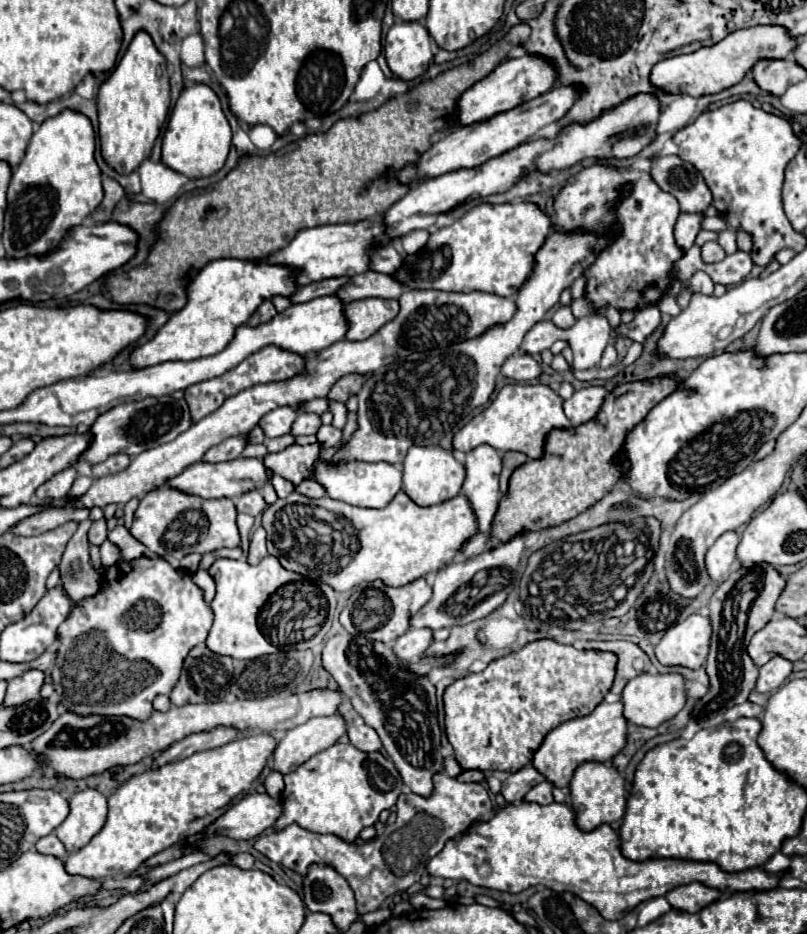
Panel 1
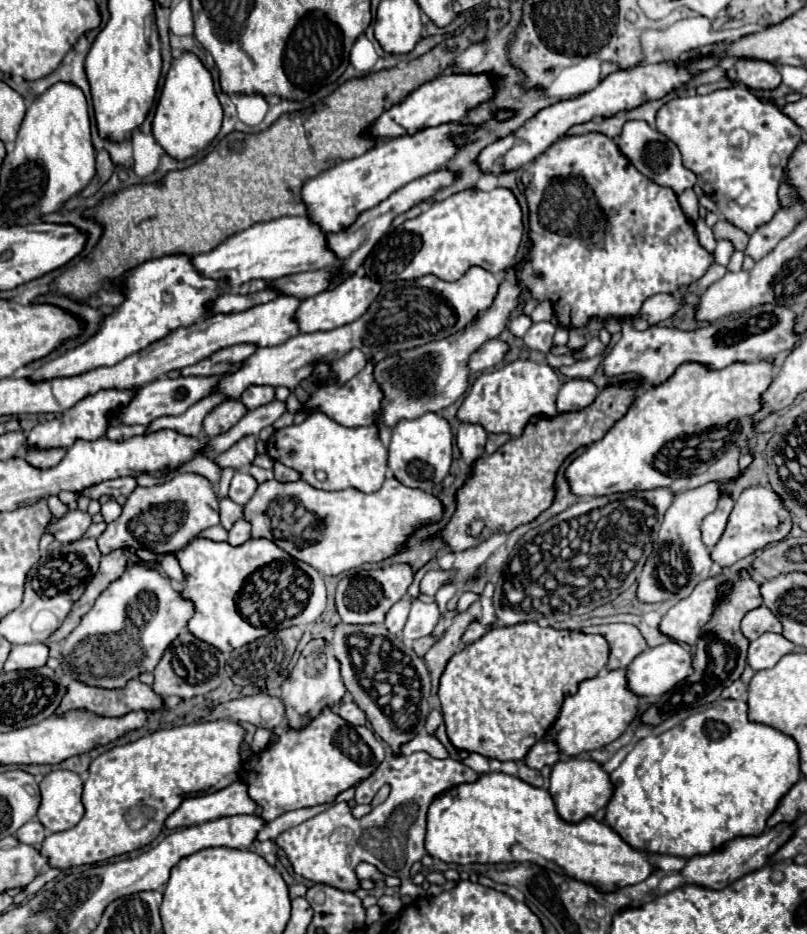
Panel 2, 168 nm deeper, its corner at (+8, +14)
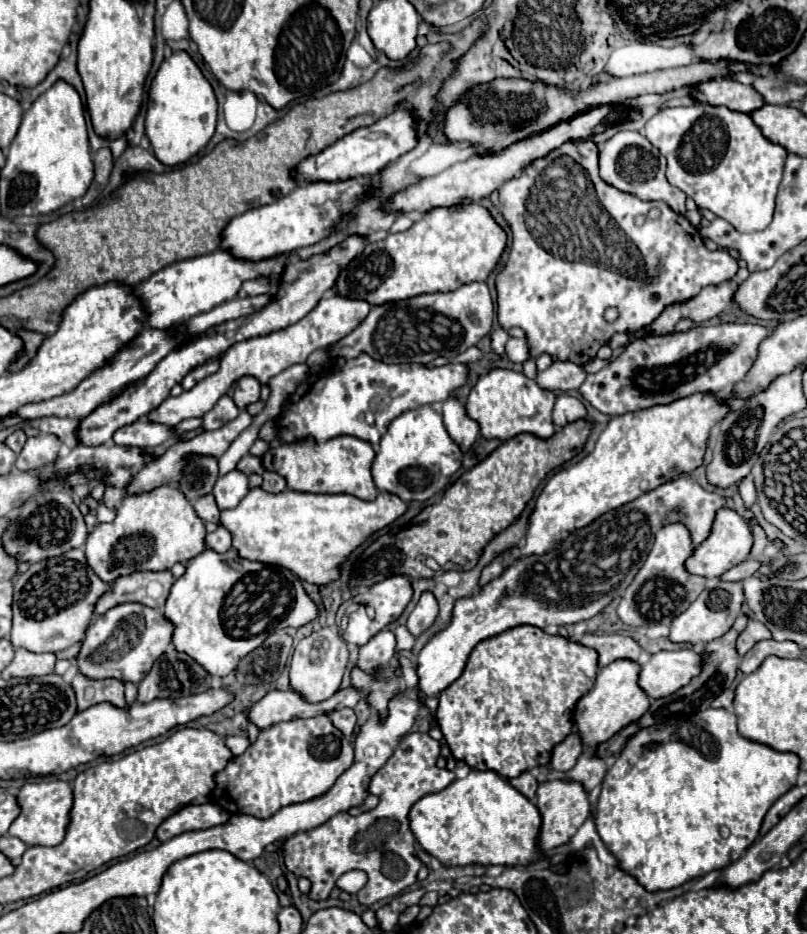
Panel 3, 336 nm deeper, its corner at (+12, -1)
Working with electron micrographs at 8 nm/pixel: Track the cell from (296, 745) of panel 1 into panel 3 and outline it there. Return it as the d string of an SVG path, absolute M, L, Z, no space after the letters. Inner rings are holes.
M321 627L301 639L291 657L291 689L299 691L307 701L317 703L329 699L339 687L349 665L349 647L335 627Z

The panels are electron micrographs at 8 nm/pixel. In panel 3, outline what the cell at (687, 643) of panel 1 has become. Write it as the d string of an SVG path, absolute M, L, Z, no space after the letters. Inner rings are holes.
M717 583L711 591L705 589L691 605L687 611L683 611L681 615L677 615L671 623L671 633L669 633L669 639L675 641L675 643L707 643L707 641L713 641L721 635L725 635L729 631L729 627L733 625L733 621L737 619L737 615L741 613L741 607L743 607L743 601L745 601L745 595L743 595L743 585L741 583Z

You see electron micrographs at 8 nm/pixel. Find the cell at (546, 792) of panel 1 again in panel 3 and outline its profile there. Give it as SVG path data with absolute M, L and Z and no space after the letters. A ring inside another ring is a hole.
M525 771L525 773L521 773L519 777L515 777L515 779L509 779L509 783L517 789L517 791L521 791L531 803L535 803L535 791L537 791L537 779L529 773L529 771Z

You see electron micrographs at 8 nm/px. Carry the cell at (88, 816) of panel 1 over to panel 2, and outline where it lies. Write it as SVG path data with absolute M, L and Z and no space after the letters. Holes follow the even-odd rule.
M57 770L47 774L39 786L43 802L37 818L47 832L63 832L83 818L83 780L79 774Z

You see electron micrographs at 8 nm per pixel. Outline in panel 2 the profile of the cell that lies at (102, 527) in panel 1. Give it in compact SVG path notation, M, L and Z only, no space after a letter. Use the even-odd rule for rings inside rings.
M69 510L69 514L61 520L53 518L49 524L49 532L55 534L55 540L59 542L73 542L83 536L83 532L91 526L91 516L81 510Z

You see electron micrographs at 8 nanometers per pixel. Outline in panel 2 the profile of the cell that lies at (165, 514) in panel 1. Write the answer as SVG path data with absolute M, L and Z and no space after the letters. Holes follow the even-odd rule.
M177 474L169 482L155 484L149 488L137 486L125 506L121 516L107 524L107 530L97 538L99 550L103 554L117 548L149 548L153 552L175 552L187 546L201 530L209 526L219 526L219 498L211 482L199 474Z

